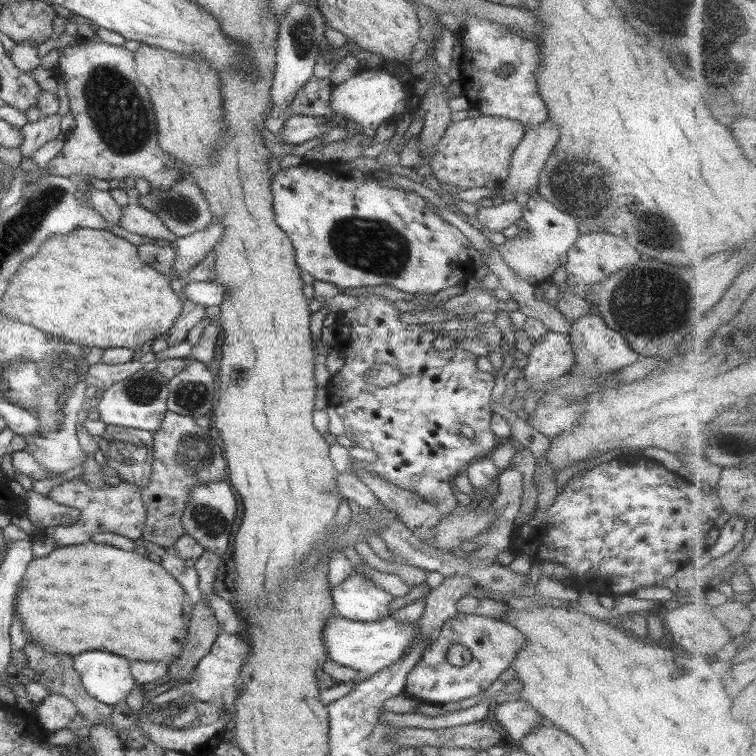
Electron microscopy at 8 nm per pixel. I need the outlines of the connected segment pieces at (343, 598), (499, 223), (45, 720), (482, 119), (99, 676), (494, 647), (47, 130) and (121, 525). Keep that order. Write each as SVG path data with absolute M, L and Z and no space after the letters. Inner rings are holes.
M352 574L330 591L336 614L348 620L376 622L390 614L392 595L366 576Z
M504 201L499 206L483 208L479 206L479 214L476 216L482 228L490 232L502 232L504 228L516 224L517 220L523 218L523 208L515 201Z
M57 693L50 694L35 711L36 720L42 724L44 730L51 733L72 727L74 718L77 717L76 706Z
M478 114L476 117L466 117L464 120L454 121L449 124L438 143L430 149L430 159L423 164L427 163L431 166L432 176L437 181L456 186L461 191L472 188L496 190L498 187L503 187L506 177L509 176L513 152L524 138L526 130L527 128L518 121L500 116Z
M89 651L74 657L74 669L80 674L87 694L106 706L126 701L137 688L131 662L110 652Z
M456 613L437 632L431 635L430 645L414 669L407 675L404 694L416 698L424 704L442 706L480 696L511 667L516 654L526 645L526 636L500 619L487 616ZM462 644L472 652L472 661L467 666L457 668L447 660L448 648Z
M56 114L52 116L40 117L38 120L28 121L22 128L24 140L19 146L21 155L24 158L31 158L38 148L42 148L49 140L54 140L60 131L61 116Z
M74 477L70 481L63 481L62 484L54 486L45 497L56 504L71 506L81 512L76 524L42 530L43 538L51 537L54 540L55 548L88 543L93 534L98 532L113 532L126 536L134 542L141 541L147 512L142 500L142 490L138 485L121 480L119 485L106 484L106 487L90 487L80 477Z

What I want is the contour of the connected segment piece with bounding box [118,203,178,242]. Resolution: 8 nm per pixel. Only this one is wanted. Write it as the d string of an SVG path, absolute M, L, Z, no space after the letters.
M138 203L123 208L121 222L118 226L150 239L163 239L169 242L178 240L172 231L168 231L164 222L156 214L148 212Z

